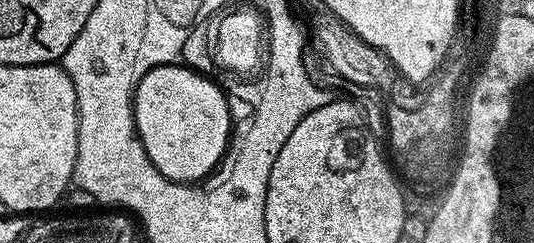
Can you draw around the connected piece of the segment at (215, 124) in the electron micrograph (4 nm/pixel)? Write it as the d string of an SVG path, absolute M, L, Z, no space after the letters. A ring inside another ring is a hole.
M167 63L142 75L134 94L135 132L165 179L187 185L207 178L222 161L232 130L223 91L186 65Z

